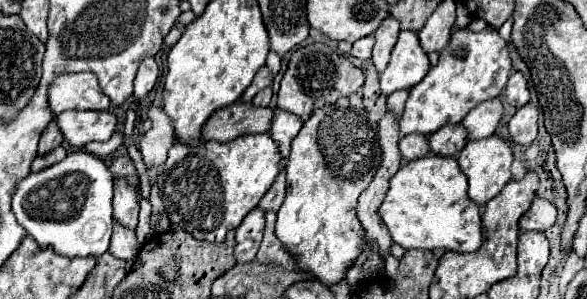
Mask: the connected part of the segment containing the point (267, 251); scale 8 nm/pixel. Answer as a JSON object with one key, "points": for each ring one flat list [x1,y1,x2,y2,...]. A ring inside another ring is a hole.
{"points":[[267,213,265,215,267,225,265,225,265,235,257,253,257,261,265,263,265,265,279,265,287,271,297,271,297,261,293,255,289,255,289,251,285,249,285,245,281,245,281,241,277,241,275,237,275,213]]}

